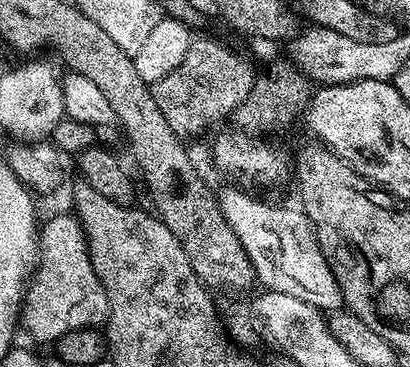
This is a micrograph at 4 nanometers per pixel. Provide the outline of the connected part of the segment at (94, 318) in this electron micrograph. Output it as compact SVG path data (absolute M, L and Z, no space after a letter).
M59 214L52 215L50 219L42 225L39 238L39 256L43 261L39 264L39 269L35 272L35 281L31 284L31 289L27 292L23 304L21 300L21 324L28 328L39 340L51 340L57 342L69 330L78 328L90 328L98 325L101 320L101 289L99 279L93 270L93 262L87 253L87 241L83 238L83 228L74 215L69 214L69 228L59 228L59 234L51 238L51 228L59 222Z

